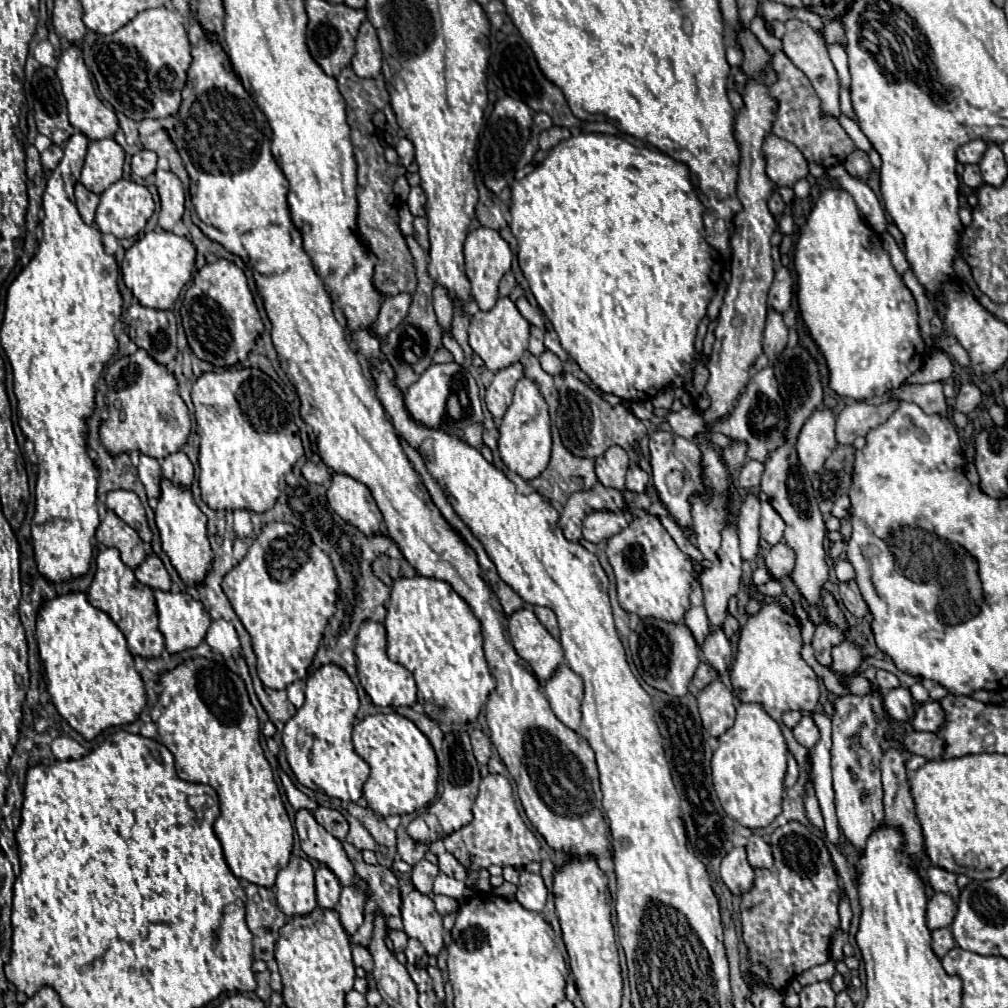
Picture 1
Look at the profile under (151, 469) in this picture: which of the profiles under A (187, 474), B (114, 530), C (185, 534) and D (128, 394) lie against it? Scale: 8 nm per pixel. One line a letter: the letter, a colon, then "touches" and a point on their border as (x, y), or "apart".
A: touches (161, 469)
B: apart
C: touches (159, 491)
D: touches (150, 456)

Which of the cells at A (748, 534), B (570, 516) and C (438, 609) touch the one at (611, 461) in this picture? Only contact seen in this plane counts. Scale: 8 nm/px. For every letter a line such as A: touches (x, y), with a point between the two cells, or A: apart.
A: apart
B: touches (610, 486)
C: apart

